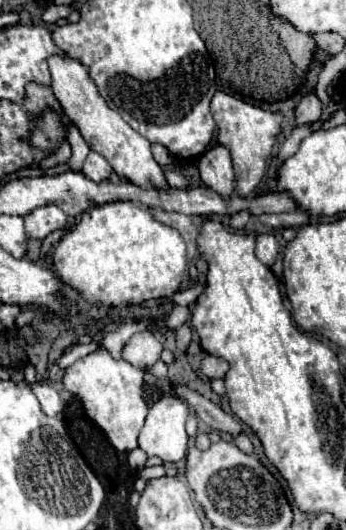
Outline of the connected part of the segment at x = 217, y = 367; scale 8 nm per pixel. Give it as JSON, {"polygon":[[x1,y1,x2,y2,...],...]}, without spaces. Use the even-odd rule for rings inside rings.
{"polygon":[[205,355,201,361,201,373,207,375,209,379,223,379,225,373,229,369,229,363,221,357,213,357,213,355]]}

